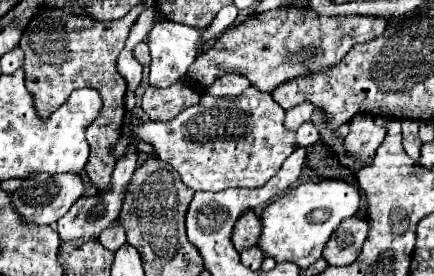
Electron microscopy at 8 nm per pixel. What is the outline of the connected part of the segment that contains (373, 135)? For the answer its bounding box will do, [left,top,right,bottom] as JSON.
[346,114,386,160]

